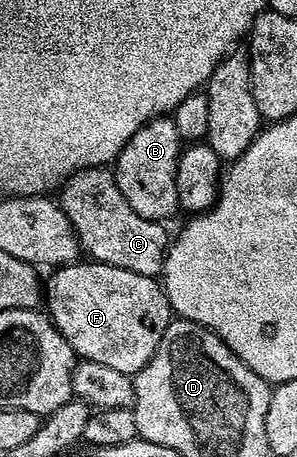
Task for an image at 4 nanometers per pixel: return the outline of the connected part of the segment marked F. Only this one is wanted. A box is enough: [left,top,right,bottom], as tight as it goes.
[46,260,173,376]

